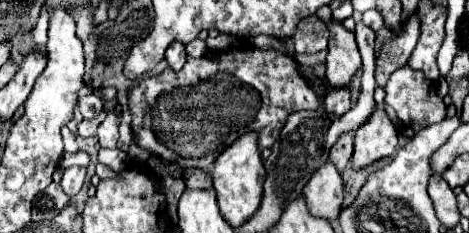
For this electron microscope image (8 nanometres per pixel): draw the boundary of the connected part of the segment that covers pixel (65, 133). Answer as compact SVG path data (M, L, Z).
M67 126L62 127L61 134L64 142L64 151L75 153L78 151L75 135Z

